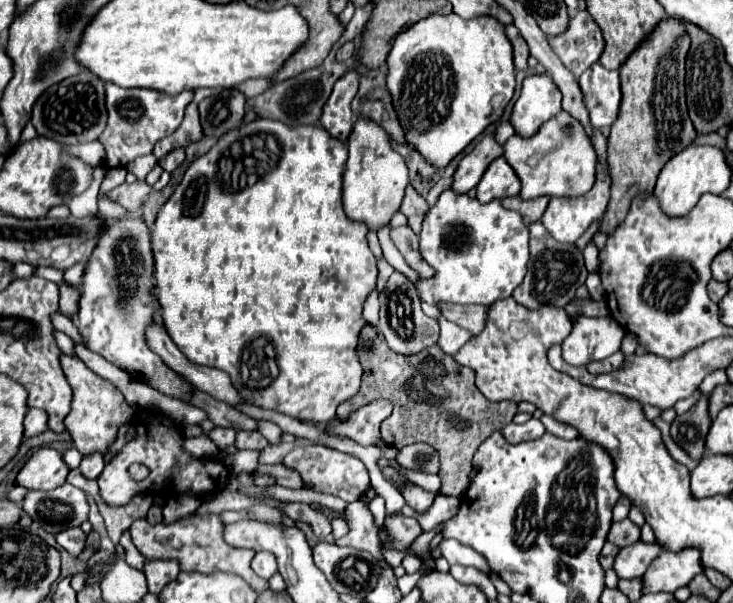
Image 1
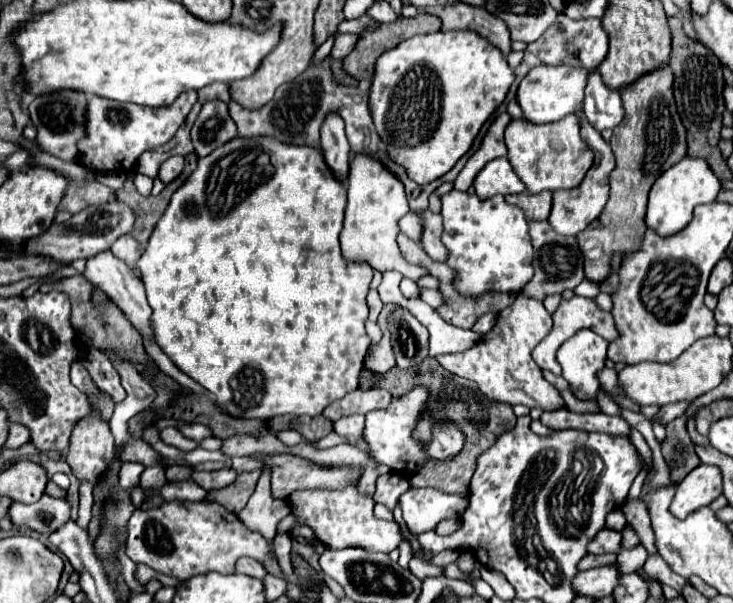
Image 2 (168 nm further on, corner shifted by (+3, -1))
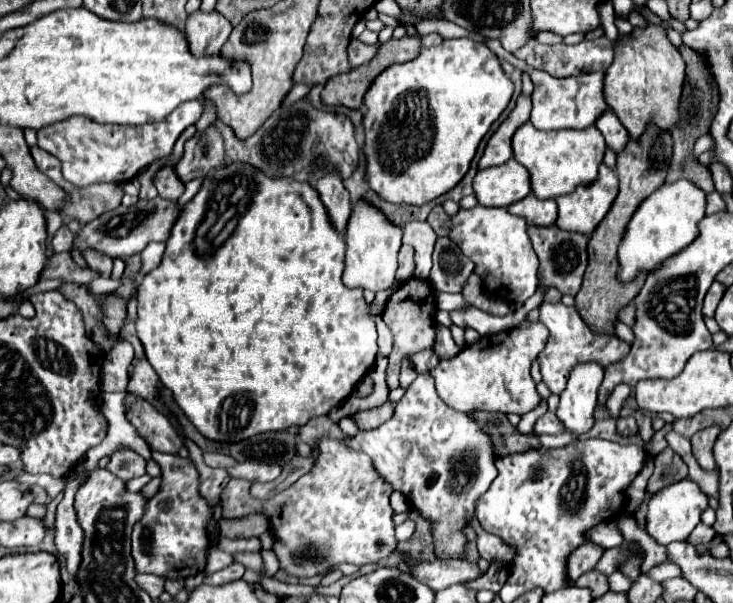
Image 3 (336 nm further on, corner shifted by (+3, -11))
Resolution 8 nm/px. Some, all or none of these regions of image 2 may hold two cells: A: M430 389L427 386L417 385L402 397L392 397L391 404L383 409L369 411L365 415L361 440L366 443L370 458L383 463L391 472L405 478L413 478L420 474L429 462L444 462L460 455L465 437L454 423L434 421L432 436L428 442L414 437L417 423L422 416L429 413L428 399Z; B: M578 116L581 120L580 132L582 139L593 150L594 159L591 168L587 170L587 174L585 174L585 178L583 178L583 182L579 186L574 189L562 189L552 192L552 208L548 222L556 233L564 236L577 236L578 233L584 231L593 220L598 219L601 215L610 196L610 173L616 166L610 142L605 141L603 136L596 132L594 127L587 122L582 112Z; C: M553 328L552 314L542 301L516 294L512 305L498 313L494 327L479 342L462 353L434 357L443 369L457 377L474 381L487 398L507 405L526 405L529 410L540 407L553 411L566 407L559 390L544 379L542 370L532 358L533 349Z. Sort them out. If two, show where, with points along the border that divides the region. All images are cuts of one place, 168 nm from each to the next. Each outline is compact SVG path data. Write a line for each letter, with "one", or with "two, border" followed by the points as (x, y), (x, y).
A: one
B: one
C: one

